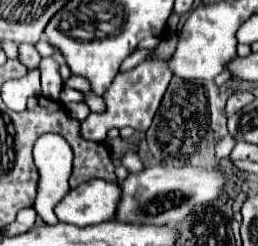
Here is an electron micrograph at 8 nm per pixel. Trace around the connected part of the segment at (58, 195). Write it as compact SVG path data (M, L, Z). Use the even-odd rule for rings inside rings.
M44 133L34 145L34 163L40 173L36 213L46 225L56 225L54 205L68 193L68 177L72 171L72 147L56 133Z

